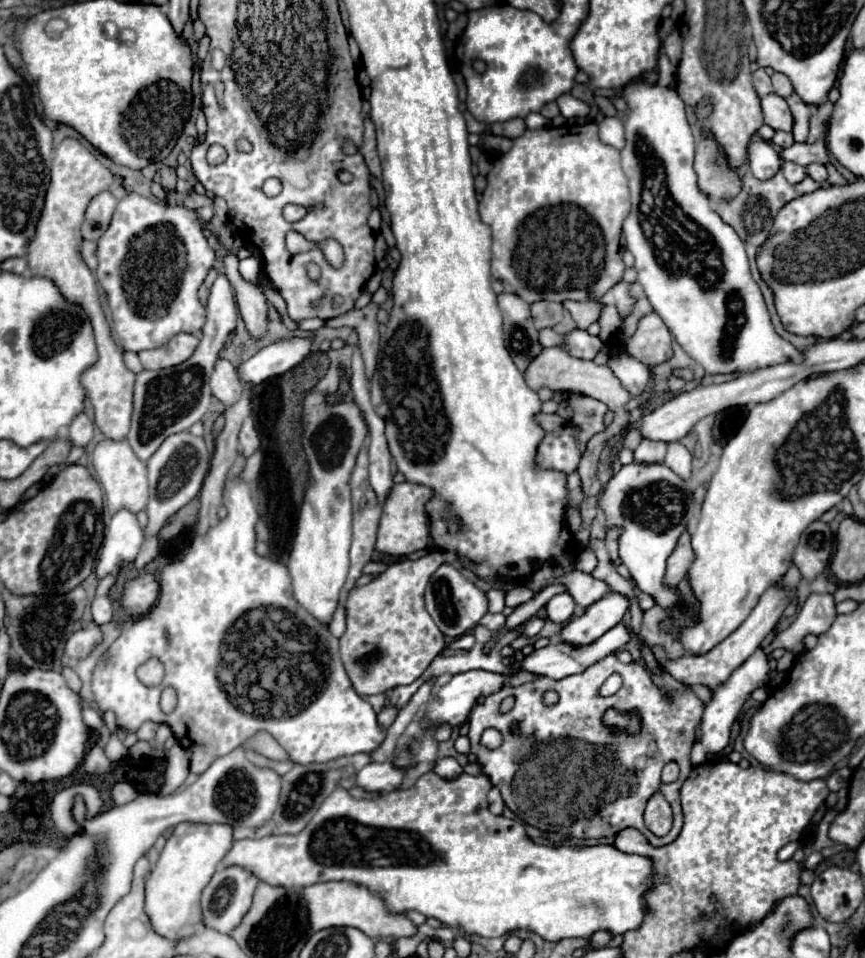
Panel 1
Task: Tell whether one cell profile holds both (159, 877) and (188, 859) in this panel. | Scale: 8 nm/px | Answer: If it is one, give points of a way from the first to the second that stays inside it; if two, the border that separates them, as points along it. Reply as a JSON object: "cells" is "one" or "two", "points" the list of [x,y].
{"cells":"one","points":[[179,878]]}

